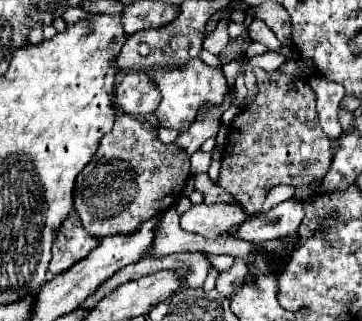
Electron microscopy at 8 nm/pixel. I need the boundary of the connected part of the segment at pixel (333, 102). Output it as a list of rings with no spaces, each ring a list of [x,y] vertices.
[[[320,74],[310,76],[308,82],[316,92],[320,126],[328,132],[328,136],[338,138],[342,134],[342,126],[338,122],[338,106],[340,106],[340,100],[346,96],[346,88],[342,84],[326,80]]]

